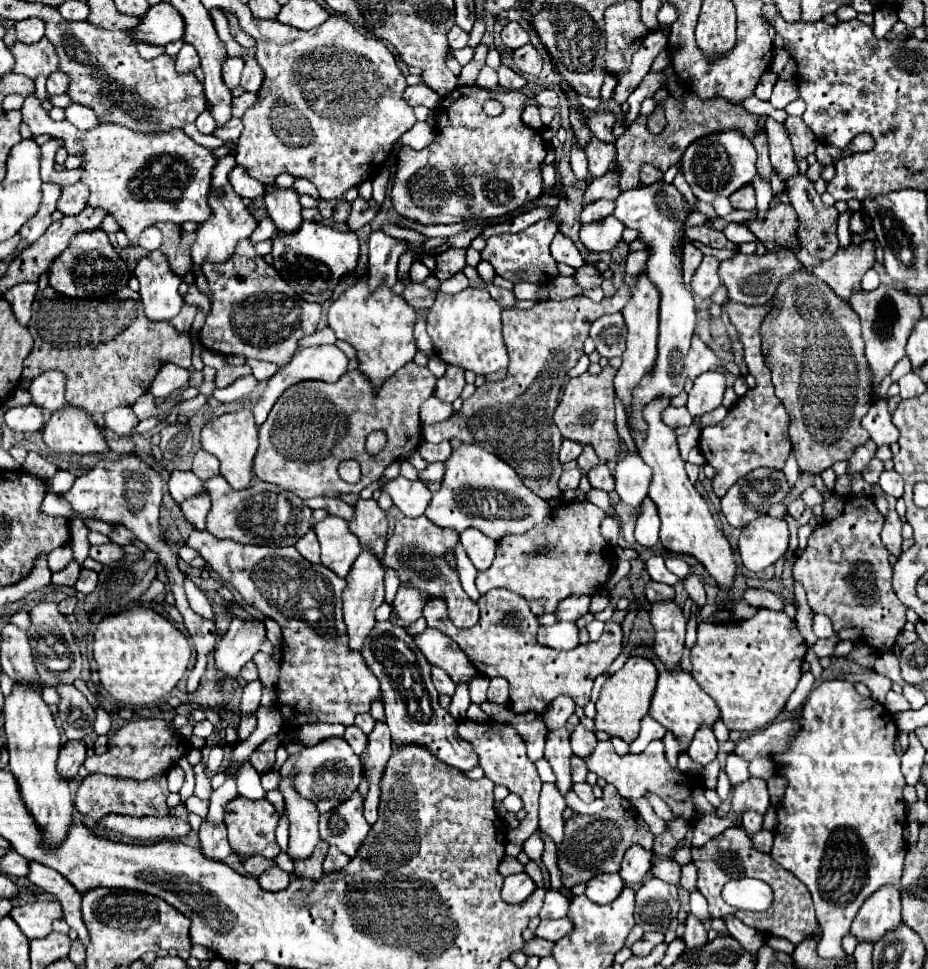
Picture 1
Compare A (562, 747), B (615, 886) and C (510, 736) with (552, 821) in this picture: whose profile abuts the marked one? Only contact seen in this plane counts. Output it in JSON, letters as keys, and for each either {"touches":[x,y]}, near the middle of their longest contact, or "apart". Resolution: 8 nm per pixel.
{"A":{"touches":[558,790]},"B":"apart","C":{"touches":[537,805]}}

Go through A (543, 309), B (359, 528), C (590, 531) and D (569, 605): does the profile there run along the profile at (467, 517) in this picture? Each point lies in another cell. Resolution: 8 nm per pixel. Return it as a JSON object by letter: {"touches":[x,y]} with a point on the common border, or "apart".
{"A":{"touches":[508,465]},"B":"apart","C":{"touches":[531,527]},"D":"apart"}

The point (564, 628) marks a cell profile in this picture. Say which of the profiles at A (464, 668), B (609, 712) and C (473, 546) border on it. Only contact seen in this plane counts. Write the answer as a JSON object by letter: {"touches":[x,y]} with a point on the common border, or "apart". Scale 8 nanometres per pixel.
{"A":"apart","B":"apart","C":"apart"}

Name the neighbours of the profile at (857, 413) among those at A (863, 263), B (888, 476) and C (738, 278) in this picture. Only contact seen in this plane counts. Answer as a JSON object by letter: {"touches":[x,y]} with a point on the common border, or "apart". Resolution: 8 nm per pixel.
{"A":{"touches":[828,286]},"B":"apart","C":{"touches":[783,279]}}

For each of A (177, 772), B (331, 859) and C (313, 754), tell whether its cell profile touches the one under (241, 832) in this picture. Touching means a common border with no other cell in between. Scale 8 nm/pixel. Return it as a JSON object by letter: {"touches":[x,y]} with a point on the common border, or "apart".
{"A":"apart","B":"apart","C":"apart"}

